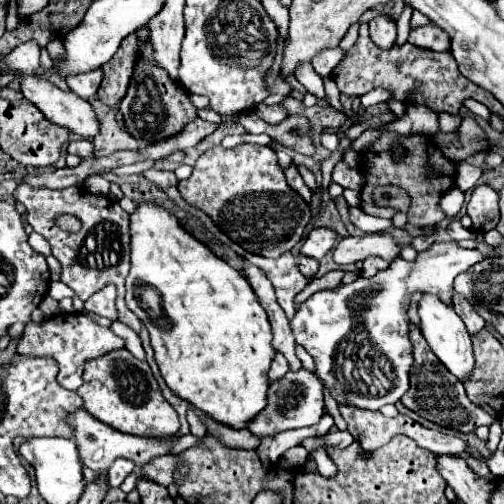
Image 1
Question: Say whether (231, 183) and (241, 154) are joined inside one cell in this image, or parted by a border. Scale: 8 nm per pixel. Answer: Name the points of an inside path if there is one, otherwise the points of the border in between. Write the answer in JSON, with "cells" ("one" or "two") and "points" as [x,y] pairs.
{"cells":"one","points":[[241,169]]}

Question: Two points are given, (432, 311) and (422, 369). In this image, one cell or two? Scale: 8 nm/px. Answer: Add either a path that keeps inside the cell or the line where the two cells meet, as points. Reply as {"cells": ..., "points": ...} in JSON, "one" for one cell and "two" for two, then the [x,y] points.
{"cells":"two","points":[[419,327],[434,355],[438,357],[452,375],[458,377],[465,384]]}

